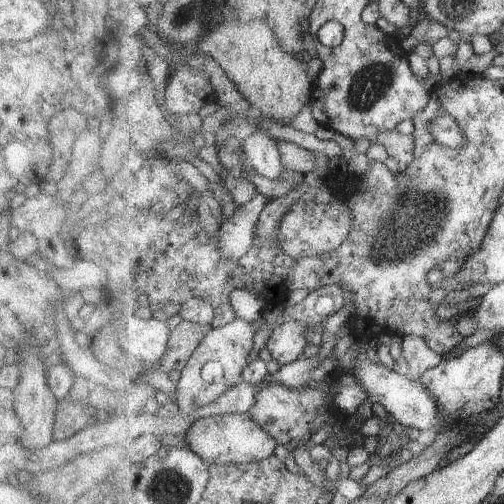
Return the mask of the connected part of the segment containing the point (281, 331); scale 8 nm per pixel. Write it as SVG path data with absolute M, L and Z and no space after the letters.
M289 320L285 325L277 328L268 341L273 358L276 358L282 366L299 361L309 342L308 334L311 332L309 325L303 322Z

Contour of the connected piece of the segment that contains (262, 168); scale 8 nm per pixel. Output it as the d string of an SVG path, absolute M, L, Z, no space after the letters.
M260 129L256 134L250 135L243 145L244 150L248 153L250 166L268 178L282 178L287 168L278 140Z

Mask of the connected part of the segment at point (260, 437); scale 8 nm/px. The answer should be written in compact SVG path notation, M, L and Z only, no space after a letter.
M232 413L227 415L214 415L199 420L186 434L186 440L210 465L250 464L270 458L277 451L279 442L274 435L266 432L265 428L250 416L250 413Z

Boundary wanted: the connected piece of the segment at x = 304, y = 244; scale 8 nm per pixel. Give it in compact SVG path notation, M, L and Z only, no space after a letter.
M302 201L292 207L281 222L279 241L283 249L295 259L317 257L339 249L353 232L354 214L351 206L342 201L336 203L313 203Z

